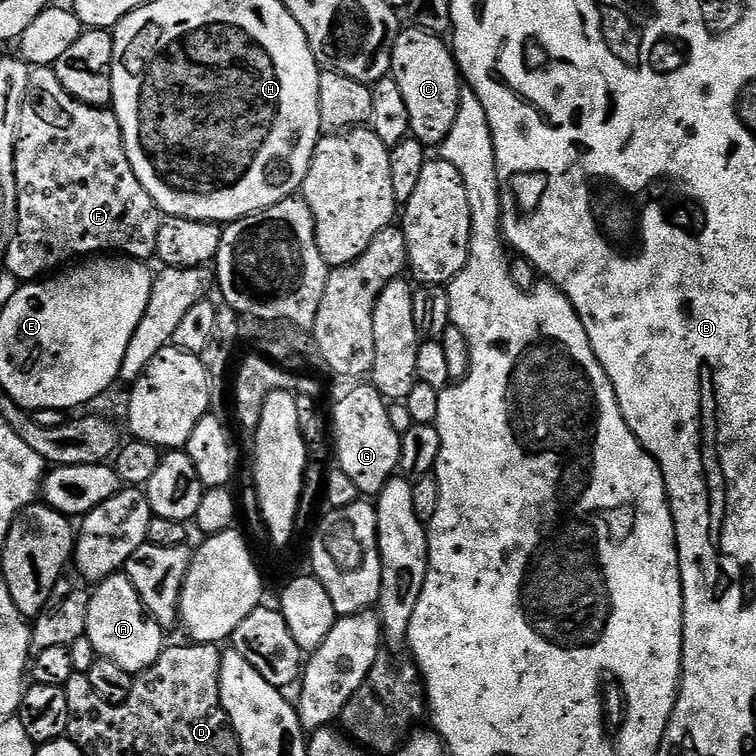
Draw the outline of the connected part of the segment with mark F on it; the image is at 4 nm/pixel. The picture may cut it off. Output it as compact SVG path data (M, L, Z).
M52 66L33 67L28 73L28 89L26 90L26 98L22 102L22 114L16 135L16 185L18 186L16 231L8 244L8 253L2 264L18 282L39 281L41 278L63 269L65 265L77 258L96 258L101 254L119 254L129 260L148 262L155 257L158 226L162 219L162 213L156 208L154 198L150 198L150 194L146 194L146 186L142 186L142 182L138 182L138 174L134 174L134 166L130 166L130 158L126 158L126 146L115 112L108 108L92 108L79 101L78 98L72 97L63 88L62 82L56 77Z

